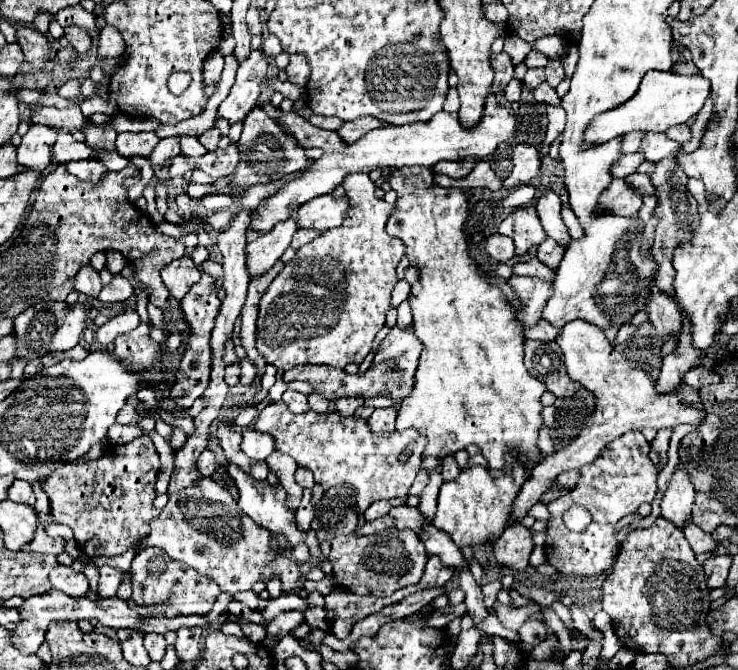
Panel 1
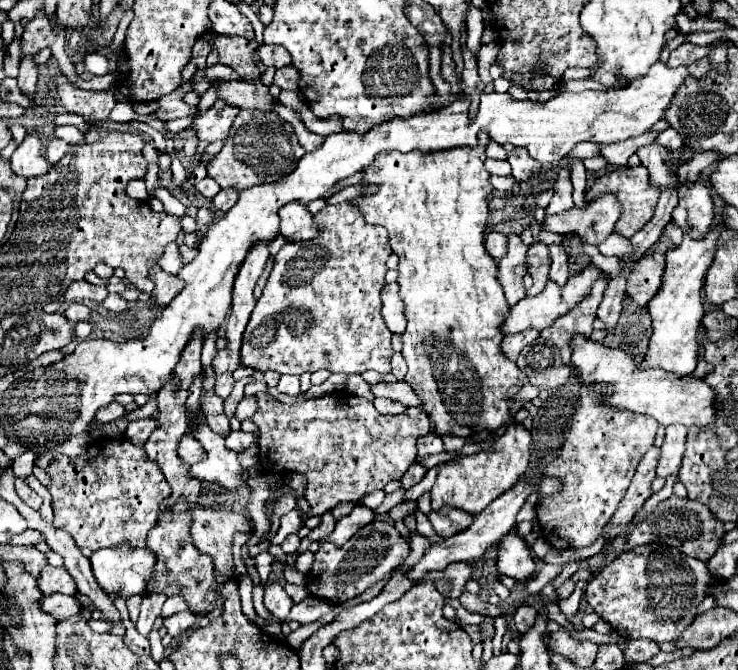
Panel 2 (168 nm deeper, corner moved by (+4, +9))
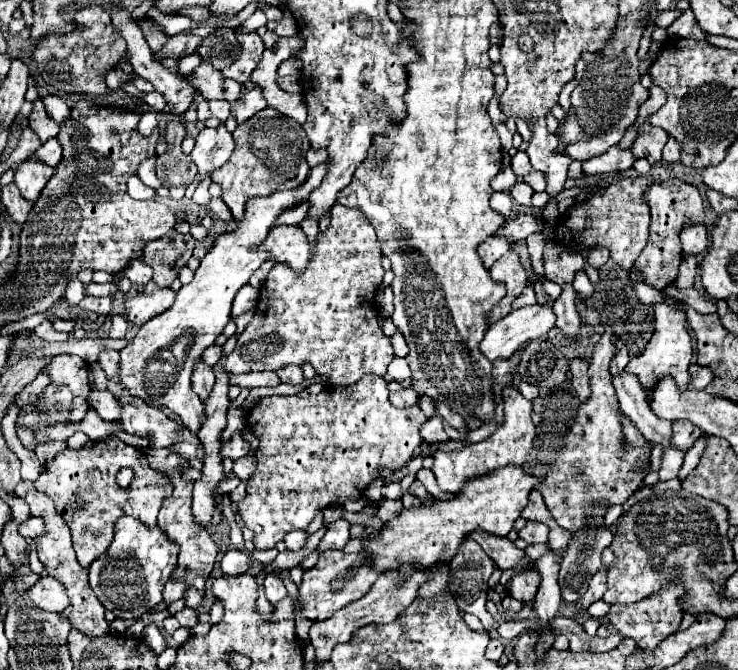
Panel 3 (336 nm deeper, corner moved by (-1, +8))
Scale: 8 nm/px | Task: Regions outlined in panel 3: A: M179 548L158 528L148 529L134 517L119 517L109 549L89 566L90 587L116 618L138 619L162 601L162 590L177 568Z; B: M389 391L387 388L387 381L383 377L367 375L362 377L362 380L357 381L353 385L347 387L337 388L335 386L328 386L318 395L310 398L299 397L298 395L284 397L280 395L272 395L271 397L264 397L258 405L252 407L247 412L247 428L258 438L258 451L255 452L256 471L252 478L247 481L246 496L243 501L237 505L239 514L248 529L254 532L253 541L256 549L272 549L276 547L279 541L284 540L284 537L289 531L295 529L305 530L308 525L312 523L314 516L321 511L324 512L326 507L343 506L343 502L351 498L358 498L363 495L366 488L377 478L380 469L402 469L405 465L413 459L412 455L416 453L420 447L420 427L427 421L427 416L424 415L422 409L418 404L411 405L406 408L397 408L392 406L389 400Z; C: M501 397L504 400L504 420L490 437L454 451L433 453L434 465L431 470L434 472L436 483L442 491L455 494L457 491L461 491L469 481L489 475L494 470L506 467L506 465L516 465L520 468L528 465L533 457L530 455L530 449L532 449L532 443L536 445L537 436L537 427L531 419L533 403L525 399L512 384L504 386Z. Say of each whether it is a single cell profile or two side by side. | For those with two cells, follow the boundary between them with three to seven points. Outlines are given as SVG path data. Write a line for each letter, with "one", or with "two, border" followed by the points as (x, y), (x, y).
A: one
B: one
C: one

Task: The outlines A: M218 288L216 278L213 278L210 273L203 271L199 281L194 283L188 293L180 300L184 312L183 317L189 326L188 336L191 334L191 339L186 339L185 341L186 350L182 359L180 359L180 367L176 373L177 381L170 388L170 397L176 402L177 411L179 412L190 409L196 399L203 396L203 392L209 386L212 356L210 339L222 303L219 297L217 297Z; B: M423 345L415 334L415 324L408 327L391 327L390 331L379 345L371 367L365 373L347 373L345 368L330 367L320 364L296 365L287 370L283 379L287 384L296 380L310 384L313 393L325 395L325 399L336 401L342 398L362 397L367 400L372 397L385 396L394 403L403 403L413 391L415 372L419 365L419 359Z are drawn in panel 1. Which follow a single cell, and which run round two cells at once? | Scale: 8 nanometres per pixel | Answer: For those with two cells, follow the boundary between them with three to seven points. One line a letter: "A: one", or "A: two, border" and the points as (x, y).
A: one
B: one

